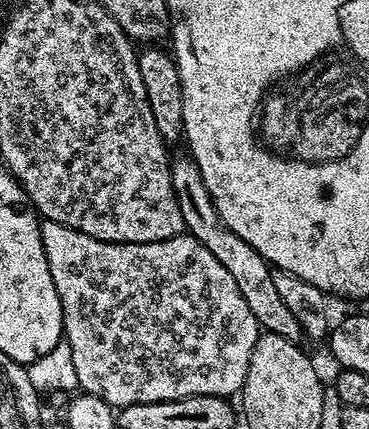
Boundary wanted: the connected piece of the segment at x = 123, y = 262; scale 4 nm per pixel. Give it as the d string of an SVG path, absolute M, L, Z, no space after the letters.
M44 219L40 224L42 233L42 249L46 253L46 261L50 265L50 277L54 277L54 289L58 289L58 297L62 301L64 314L63 338L68 341L73 353L74 368L77 374L79 390L97 395L114 409L138 405L139 403L169 403L175 399L189 399L195 395L219 395L232 397L232 394L243 392L246 373L250 365L250 353L254 353L256 339L262 330L256 322L254 313L250 311L234 278L226 266L214 257L214 253L200 244L189 233L175 235L166 241L150 241L149 243L103 243L81 231L70 229L61 223Z

